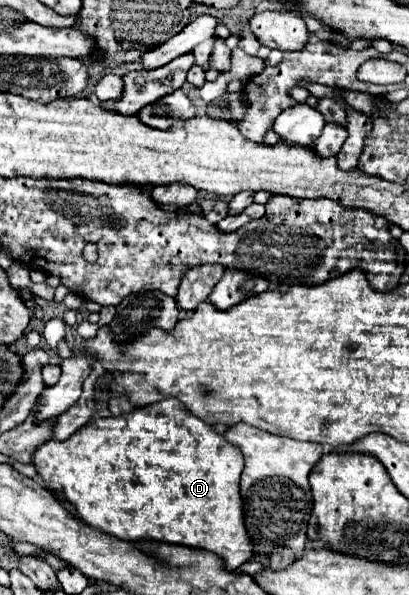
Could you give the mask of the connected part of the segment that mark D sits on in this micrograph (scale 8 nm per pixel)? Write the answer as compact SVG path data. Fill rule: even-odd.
M166 398L162 402L154 402L150 406L140 406L134 412L130 412L128 416L108 416L108 418L96 418L92 422L88 422L86 426L82 426L78 432L74 432L68 440L48 440L46 444L42 444L36 452L34 452L34 460L32 464L36 466L38 474L42 476L42 480L46 482L46 488L50 488L54 494L62 494L78 512L78 516L88 524L94 526L106 534L112 534L116 538L122 540L158 540L158 542L168 542L168 544L184 544L184 546L194 546L194 548L204 548L208 552L218 554L228 570L236 570L238 566L242 566L252 554L254 548L250 544L250 538L246 534L244 528L244 514L242 514L242 498L240 498L240 474L244 468L244 458L238 452L236 446L232 446L230 442L224 440L224 436L216 434L206 422L198 420L196 416L192 416L192 412L186 412L186 408L182 408L180 400L172 400Z

